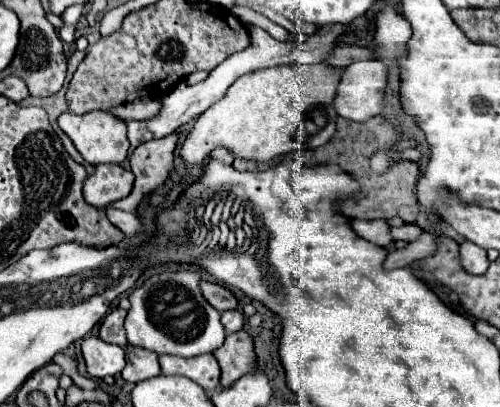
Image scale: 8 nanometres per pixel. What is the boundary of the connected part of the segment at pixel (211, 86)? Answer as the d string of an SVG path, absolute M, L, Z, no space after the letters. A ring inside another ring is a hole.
M356 18L350 26L334 26L334 24L328 24L328 26L322 26L320 32L312 38L306 38L304 42L278 42L276 38L272 38L266 30L262 30L260 26L254 26L250 24L248 30L250 30L250 36L252 36L252 44L242 50L242 52L236 52L232 54L230 58L226 58L222 64L218 64L206 80L202 80L200 84L194 84L194 86L188 86L186 82L178 82L170 94L164 96L162 100L162 110L156 118L150 118L150 120L128 120L126 126L128 126L128 140L130 140L130 146L136 148L140 146L142 142L148 142L148 140L156 140L156 138L164 138L172 132L176 132L178 126L190 122L192 118L196 118L198 114L202 114L204 110L208 110L212 104L216 104L218 100L222 100L222 96L226 94L226 90L244 74L250 74L250 72L256 72L256 70L264 70L264 68L274 68L274 66L284 66L284 64L318 64L322 62L330 48L334 48L334 42L338 38L338 34L342 32L354 32L358 28L366 28L368 22L364 18Z

